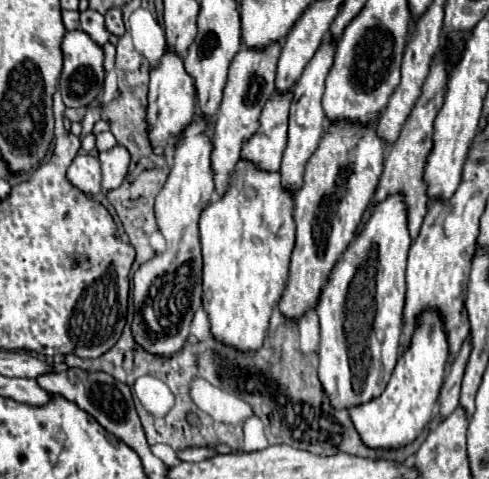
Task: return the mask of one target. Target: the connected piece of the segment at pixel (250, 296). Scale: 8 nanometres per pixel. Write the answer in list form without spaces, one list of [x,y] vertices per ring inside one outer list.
[[[240,158],[234,166],[226,192],[214,198],[200,214],[200,242],[204,258],[202,300],[210,316],[212,334],[218,336],[218,340],[226,340],[226,344],[242,348],[244,352],[252,352],[262,346],[272,308],[278,304],[286,286],[294,238],[294,190],[282,184],[280,172],[262,170],[254,162]]]

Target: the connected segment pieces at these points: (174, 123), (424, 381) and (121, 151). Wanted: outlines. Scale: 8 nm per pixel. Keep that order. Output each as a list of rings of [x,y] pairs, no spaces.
[[[166,48],[158,66],[150,74],[150,92],[148,92],[148,122],[150,122],[150,140],[158,152],[162,152],[168,136],[180,140],[182,130],[192,122],[196,114],[196,88],[192,76],[184,68],[184,56]]]
[[[436,310],[420,312],[416,318],[416,328],[410,346],[400,352],[384,392],[348,410],[366,446],[398,448],[412,442],[422,432],[422,428],[434,418],[436,402],[448,368],[448,356],[450,356],[450,346],[442,316]]]
[[[114,146],[108,152],[100,152],[100,164],[102,164],[102,190],[114,190],[122,184],[128,164],[130,164],[130,154],[122,146]]]

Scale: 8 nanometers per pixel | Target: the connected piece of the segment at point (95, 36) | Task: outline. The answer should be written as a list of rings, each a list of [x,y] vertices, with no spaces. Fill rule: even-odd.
[[[86,10],[86,12],[80,12],[80,24],[82,24],[82,30],[98,44],[98,46],[104,46],[108,42],[108,36],[110,32],[106,30],[106,24],[104,24],[104,16],[96,10]]]

